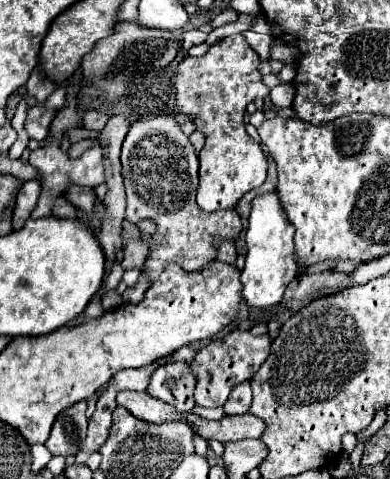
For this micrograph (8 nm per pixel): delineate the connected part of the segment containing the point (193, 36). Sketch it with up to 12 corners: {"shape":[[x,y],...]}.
{"shape":[[197,29],[181,33],[183,49],[201,45],[207,39],[207,33]]}

